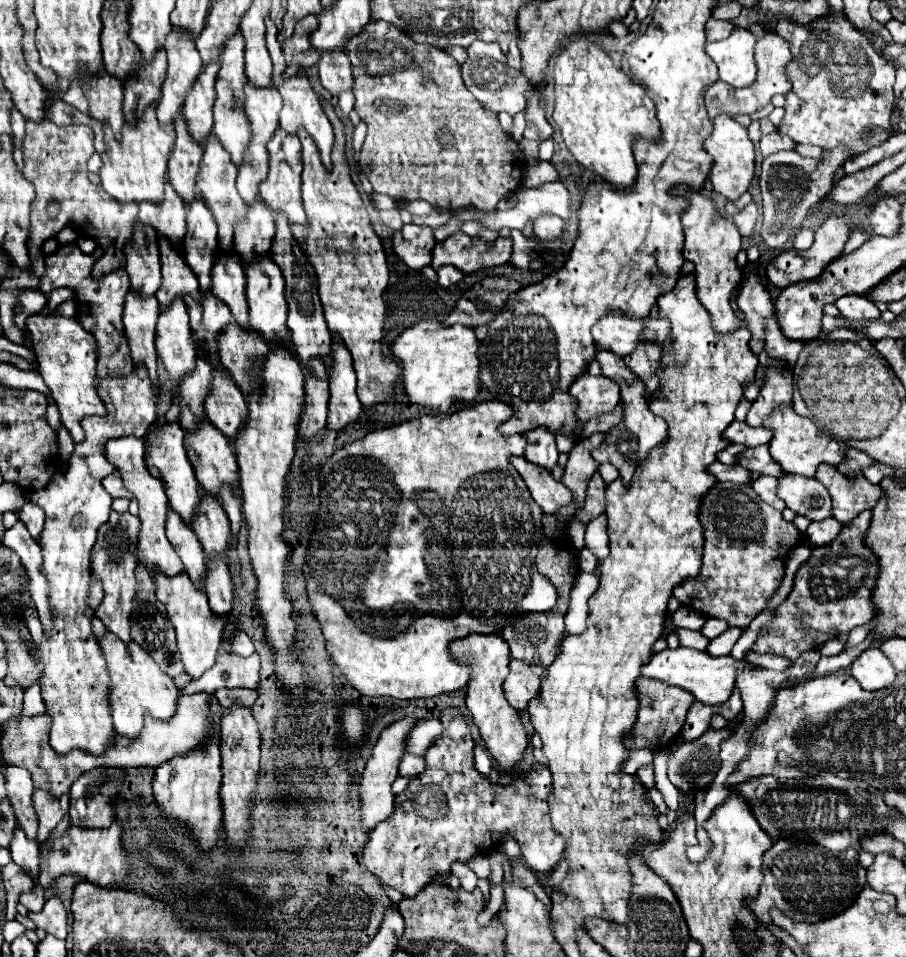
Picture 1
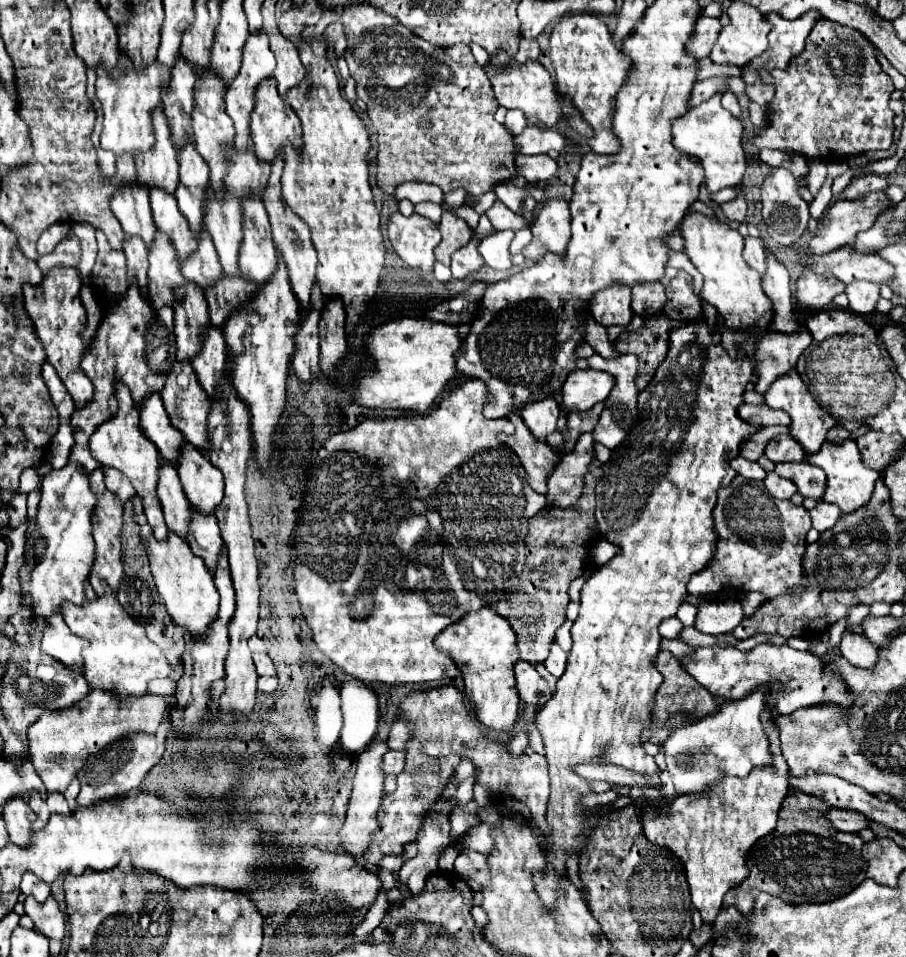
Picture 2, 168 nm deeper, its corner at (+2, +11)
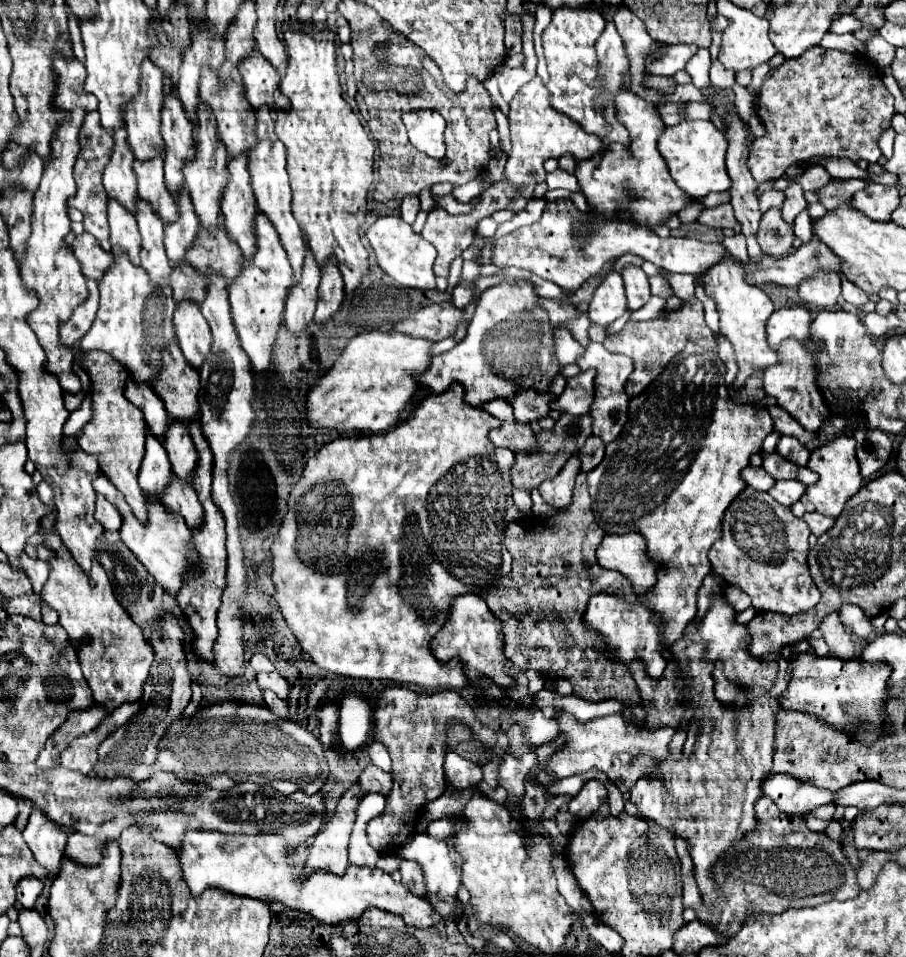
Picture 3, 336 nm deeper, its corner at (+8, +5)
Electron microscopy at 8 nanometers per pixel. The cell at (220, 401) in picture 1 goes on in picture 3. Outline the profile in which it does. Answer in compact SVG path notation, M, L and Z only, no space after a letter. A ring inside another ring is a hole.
M193 301L177 303L173 313L173 327L177 341L193 367L199 367L211 349L211 329Z

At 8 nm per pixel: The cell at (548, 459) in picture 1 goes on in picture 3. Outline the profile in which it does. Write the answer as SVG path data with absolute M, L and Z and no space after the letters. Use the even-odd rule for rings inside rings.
M521 391L521 395L517 395L517 399L513 399L511 405L515 411L515 419L519 423L531 423L541 417L547 417L549 413L547 393L537 395L537 391Z

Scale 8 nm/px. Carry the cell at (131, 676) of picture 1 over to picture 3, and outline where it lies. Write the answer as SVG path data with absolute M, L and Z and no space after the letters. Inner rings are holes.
M57 531L45 533L43 545L53 553L53 557L47 561L49 579L43 585L41 597L59 613L59 625L67 631L67 635L81 643L79 661L95 701L107 709L139 701L143 695L143 683L149 677L153 663L153 649L147 643L141 627L133 623L131 615L115 599L111 581L99 563L93 563L93 581L91 575L83 573L81 567L71 559Z

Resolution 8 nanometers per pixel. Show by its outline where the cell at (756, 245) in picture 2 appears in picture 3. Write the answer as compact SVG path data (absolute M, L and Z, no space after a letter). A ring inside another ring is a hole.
M737 233L733 237L725 237L723 239L723 245L729 249L729 253L737 259L741 259L743 263L749 259L747 255L747 245L745 245L745 235L743 233Z

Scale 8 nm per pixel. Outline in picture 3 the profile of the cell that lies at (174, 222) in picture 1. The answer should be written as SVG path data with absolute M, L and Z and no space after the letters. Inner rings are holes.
M145 59L145 63L141 63L141 91L129 99L127 107L125 107L125 123L127 123L127 141L131 143L133 155L137 159L151 159L157 153L163 153L163 139L159 133L161 127L161 103L163 103L163 83L161 83L161 69L151 63L149 59Z

